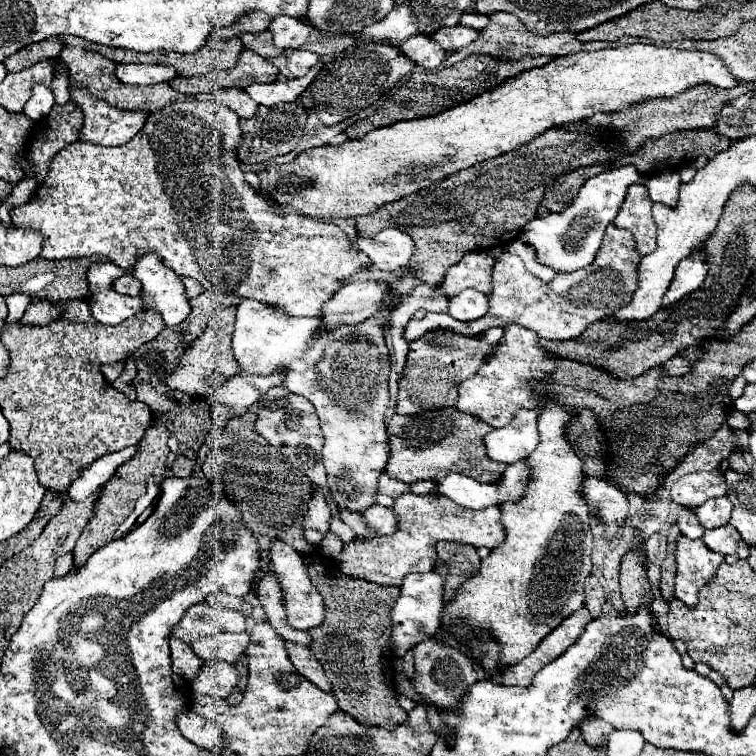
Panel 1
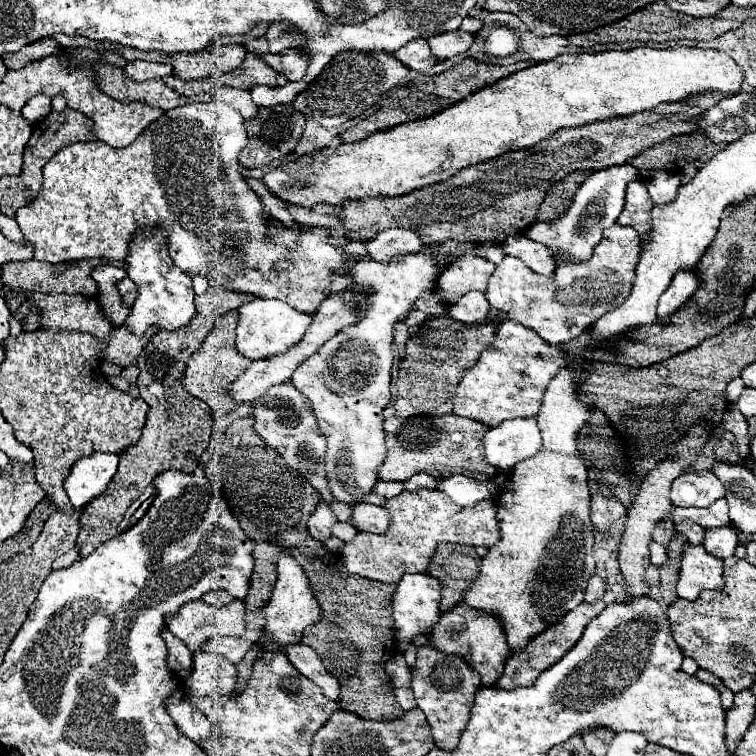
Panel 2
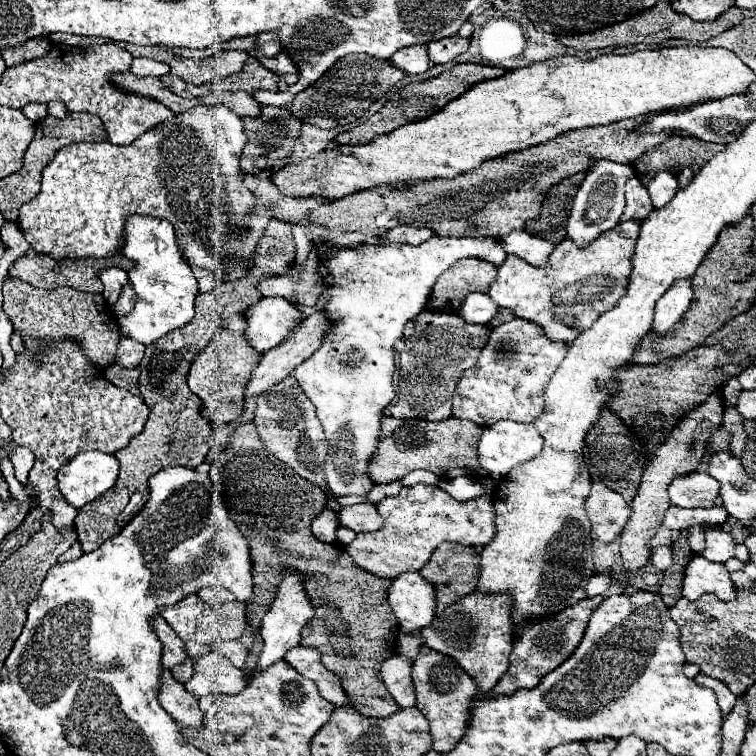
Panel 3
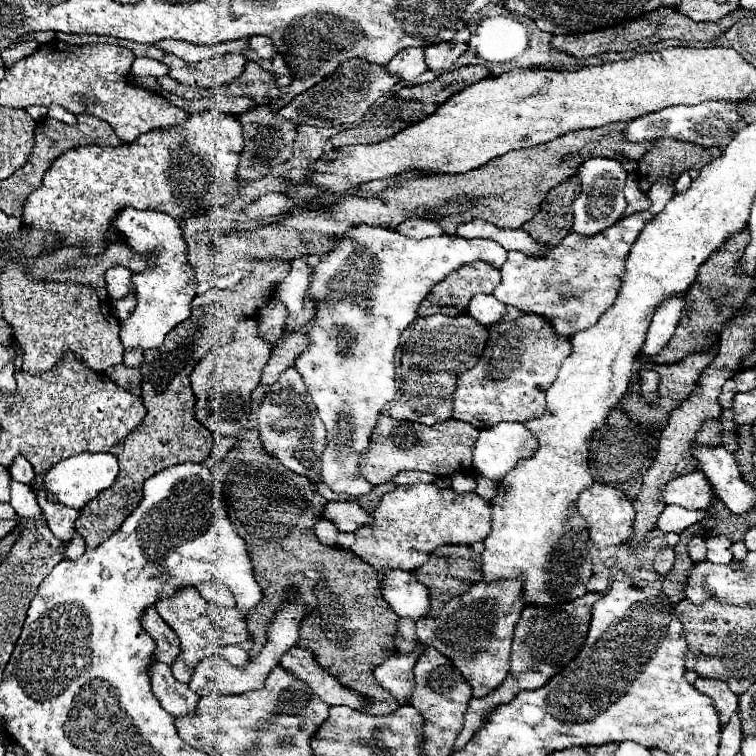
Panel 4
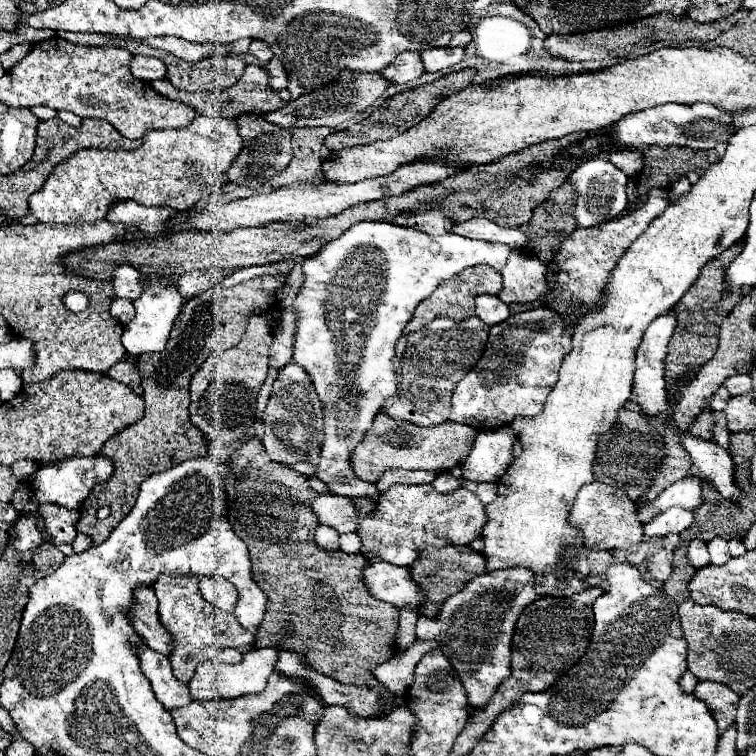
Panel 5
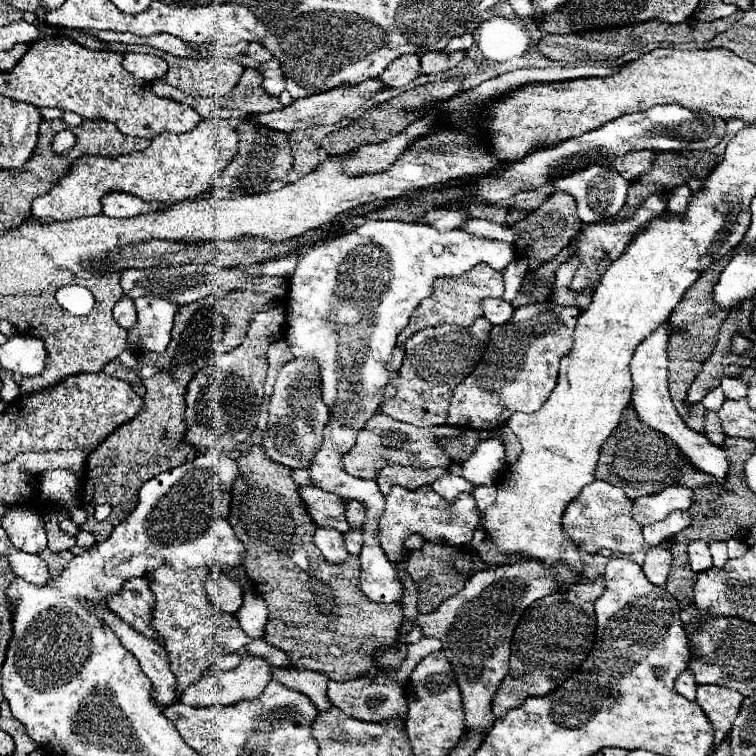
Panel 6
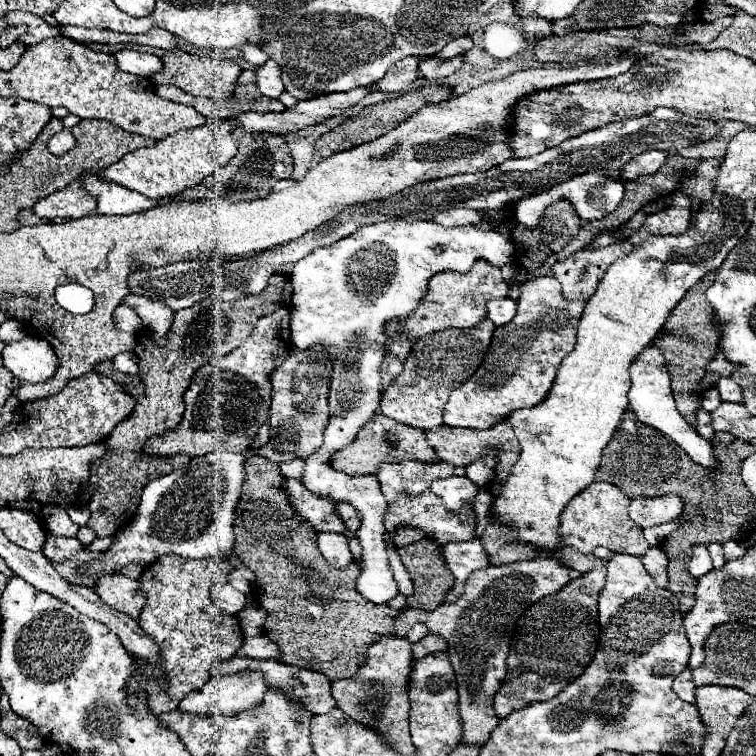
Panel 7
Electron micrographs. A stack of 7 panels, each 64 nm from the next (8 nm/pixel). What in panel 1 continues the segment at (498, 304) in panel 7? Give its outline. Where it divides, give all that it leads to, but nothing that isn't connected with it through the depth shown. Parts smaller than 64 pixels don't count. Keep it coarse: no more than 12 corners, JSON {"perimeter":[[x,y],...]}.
{"perimeter":[[464,290],[450,300],[456,320],[478,320],[488,300],[478,290]]}

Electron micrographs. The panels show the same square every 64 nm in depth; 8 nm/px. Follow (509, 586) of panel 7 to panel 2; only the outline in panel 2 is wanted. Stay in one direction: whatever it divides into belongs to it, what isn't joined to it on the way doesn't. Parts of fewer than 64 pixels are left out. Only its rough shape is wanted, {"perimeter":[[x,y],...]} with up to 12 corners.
{"perimeter":[[464,602],[440,616],[428,640],[460,656],[494,686],[510,656],[496,614]]}

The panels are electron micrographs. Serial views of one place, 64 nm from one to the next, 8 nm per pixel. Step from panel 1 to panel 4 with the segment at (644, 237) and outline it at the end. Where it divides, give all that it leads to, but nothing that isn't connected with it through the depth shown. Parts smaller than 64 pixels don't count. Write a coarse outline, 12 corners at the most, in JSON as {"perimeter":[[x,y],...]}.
{"perimeter":[[628,174],[624,194],[626,214],[642,212],[651,201],[639,187],[636,174]]}

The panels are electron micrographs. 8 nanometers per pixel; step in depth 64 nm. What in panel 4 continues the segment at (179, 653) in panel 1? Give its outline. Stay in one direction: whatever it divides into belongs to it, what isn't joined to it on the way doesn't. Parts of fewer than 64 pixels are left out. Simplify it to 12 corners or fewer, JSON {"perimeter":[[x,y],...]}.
{"perimeter":[[148,606],[142,628],[156,642],[154,656],[172,664],[180,652],[174,630]]}

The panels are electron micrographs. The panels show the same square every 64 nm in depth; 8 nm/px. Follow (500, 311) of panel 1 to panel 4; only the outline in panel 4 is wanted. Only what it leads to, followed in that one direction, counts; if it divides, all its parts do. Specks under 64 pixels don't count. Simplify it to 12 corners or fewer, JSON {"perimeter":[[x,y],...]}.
{"perimeter":[[648,210],[594,236],[572,232],[544,258],[508,252],[492,296],[546,316],[556,334],[594,326],[618,294]]}

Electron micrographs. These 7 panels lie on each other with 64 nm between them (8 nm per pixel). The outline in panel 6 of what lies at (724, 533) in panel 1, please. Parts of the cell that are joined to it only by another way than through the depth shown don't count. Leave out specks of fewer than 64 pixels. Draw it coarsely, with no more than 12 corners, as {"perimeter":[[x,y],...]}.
{"perimeter":[[710,542],[714,566],[722,568],[728,560],[726,542]]}

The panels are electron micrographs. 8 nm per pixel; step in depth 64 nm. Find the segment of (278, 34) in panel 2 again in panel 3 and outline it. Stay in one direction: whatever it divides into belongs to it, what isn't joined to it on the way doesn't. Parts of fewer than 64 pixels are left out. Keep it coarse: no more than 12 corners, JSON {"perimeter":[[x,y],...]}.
{"perimeter":[[258,34],[256,50],[264,56],[280,52],[276,34]]}

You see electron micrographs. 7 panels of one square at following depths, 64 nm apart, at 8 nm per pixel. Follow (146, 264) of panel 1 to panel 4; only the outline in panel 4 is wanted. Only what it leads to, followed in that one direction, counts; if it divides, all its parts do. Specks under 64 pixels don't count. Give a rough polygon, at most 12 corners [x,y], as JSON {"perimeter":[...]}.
{"perimeter":[[122,208],[114,226],[156,266],[134,273],[132,350],[162,346],[196,294],[174,218]]}

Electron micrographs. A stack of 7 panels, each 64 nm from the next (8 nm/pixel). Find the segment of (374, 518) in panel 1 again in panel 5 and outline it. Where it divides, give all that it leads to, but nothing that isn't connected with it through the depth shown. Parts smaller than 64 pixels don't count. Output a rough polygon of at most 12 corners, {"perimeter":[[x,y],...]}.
{"perimeter":[[316,494],[312,510],[320,524],[354,532],[354,504],[346,496]]}

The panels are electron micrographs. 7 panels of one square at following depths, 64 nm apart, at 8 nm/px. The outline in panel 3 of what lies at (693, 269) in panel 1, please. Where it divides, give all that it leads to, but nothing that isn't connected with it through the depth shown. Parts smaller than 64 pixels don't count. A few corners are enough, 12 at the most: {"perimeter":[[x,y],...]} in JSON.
{"perimeter":[[676,282],[656,304],[652,332],[666,336],[692,300]]}

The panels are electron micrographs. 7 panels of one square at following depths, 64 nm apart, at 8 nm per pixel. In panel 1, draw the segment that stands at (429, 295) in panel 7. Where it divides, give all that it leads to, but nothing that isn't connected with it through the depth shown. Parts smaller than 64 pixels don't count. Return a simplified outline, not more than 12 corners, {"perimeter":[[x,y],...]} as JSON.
{"perimeter":[[472,250],[448,268],[440,284],[446,298],[466,288],[488,294],[494,258]]}

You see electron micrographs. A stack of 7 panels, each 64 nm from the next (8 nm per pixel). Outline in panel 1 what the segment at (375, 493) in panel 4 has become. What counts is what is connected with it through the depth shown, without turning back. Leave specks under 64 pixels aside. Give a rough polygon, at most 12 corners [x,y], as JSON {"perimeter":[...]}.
{"perimeter":[[388,478],[378,480],[378,492],[396,498],[408,492],[408,486]]}

